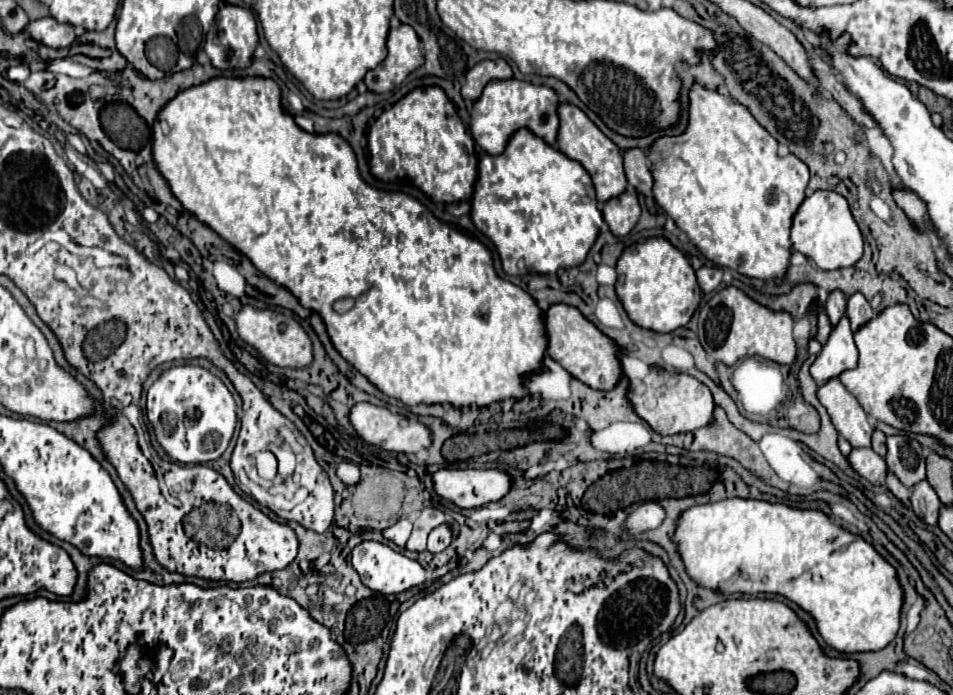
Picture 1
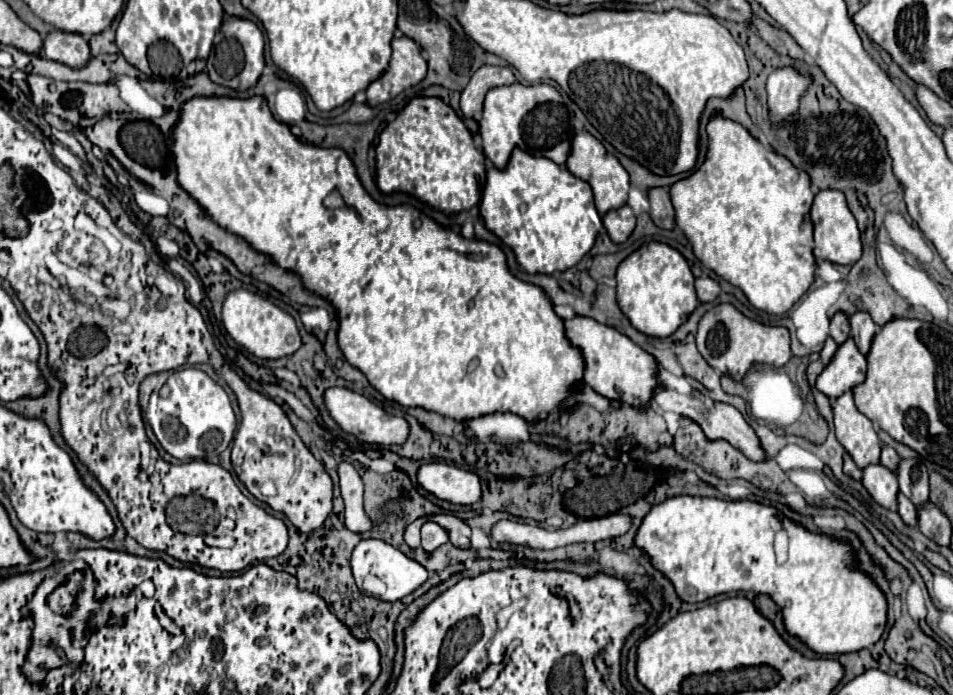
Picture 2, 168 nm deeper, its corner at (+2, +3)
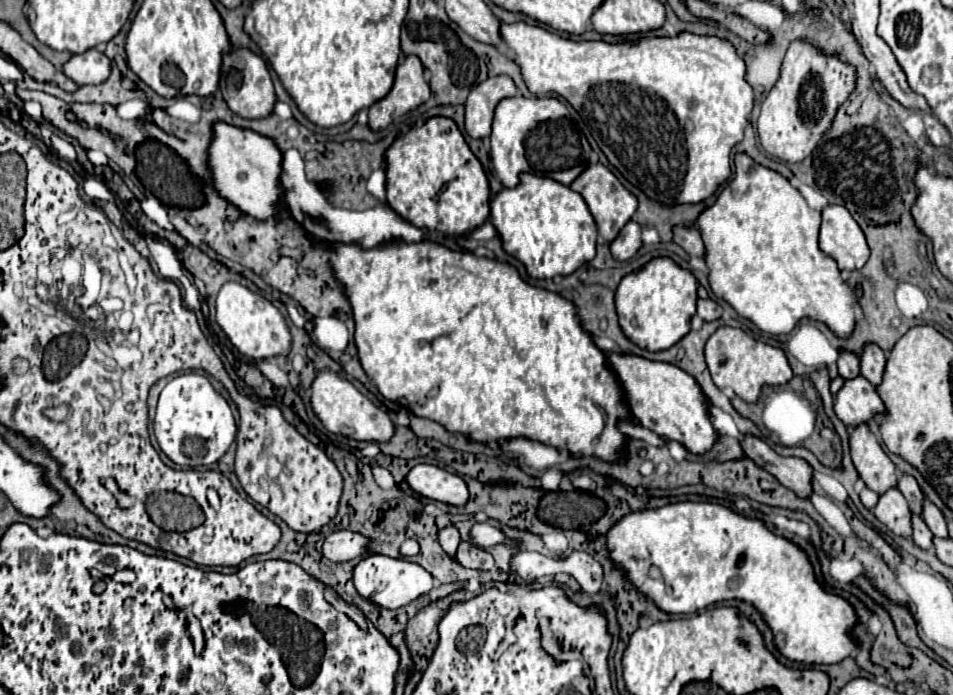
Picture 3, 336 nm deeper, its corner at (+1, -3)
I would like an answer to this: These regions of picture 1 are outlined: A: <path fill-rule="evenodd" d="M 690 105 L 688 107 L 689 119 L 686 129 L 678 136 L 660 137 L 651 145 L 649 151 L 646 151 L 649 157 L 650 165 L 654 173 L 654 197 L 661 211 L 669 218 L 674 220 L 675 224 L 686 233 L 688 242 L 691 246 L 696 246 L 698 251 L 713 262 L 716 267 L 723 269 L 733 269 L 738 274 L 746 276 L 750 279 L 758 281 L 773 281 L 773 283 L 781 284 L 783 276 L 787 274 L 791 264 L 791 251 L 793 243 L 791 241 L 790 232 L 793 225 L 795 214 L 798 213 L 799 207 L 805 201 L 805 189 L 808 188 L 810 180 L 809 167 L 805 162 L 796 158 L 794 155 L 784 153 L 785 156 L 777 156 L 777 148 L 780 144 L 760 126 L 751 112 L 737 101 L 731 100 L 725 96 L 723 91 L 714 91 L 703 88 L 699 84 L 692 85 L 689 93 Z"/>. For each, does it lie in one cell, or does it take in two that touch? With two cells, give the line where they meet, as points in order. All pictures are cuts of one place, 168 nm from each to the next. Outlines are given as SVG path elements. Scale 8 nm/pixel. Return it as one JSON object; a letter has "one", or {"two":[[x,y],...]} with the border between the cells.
{"A":"one"}

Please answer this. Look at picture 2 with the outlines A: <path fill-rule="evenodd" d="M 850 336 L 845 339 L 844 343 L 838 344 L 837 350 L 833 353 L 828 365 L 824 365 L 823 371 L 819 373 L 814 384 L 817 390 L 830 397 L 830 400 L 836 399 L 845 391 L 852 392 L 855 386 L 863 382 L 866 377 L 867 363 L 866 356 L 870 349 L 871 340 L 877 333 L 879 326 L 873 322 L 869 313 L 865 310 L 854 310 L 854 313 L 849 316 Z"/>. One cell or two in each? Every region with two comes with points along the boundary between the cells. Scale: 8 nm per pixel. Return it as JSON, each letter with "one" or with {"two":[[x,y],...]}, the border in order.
{"A":{"two":[[849,336],[856,346],[866,355]]}}

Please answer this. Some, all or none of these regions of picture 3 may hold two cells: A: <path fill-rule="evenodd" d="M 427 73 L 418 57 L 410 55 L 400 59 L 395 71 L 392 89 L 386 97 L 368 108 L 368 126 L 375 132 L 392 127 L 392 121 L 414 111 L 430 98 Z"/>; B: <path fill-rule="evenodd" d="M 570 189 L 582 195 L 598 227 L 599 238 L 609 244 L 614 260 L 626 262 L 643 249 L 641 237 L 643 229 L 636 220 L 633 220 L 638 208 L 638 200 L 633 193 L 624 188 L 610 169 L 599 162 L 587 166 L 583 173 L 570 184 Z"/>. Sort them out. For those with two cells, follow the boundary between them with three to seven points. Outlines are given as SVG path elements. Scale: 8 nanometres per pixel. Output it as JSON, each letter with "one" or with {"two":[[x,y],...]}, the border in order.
{"A":"one","B":{"two":[[632,220],[619,231],[609,244]]}}

